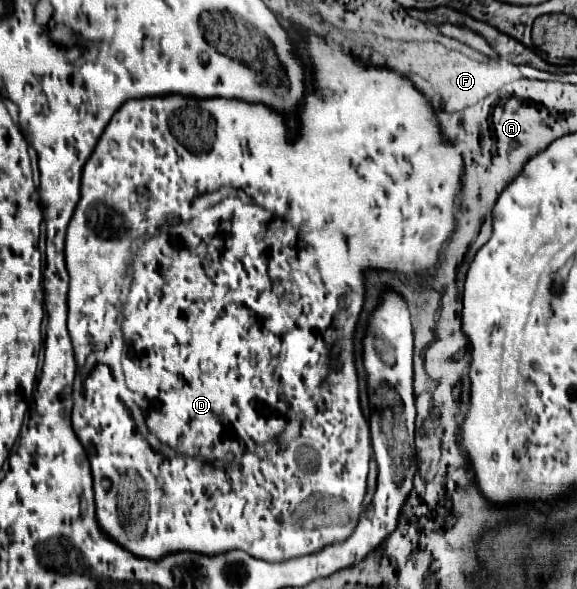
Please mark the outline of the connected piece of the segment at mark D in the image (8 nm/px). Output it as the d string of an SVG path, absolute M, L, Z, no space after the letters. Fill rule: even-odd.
M309 33L309 35L307 35L307 41L305 41L305 43L297 43L297 51L299 51L299 55L301 55L301 57L303 57L303 59L305 59L305 57L307 57L307 59L305 59L305 61L307 61L307 63L309 63L309 65L311 65L311 67L313 67L313 71L315 71L315 73L313 73L313 87L311 87L311 89L307 89L307 97L305 97L305 107L303 107L303 111L301 111L301 129L299 129L299 133L297 133L297 137L295 137L295 139L293 139L293 141L289 141L289 139L287 139L287 127L285 127L285 121L283 121L283 119L281 119L281 117L279 117L279 115L277 115L277 113L275 113L275 111L271 111L271 109L269 109L269 107L265 107L265 105L251 105L251 103L243 103L243 101L235 101L235 99L201 99L201 101L195 101L195 99L187 99L187 97L181 97L181 95L167 95L167 97L155 97L155 99L151 99L151 97L147 97L147 99L131 99L131 101L127 101L127 103L123 103L123 107L121 107L121 109L119 109L119 111L117 111L117 113L115 113L115 115L113 115L113 117L111 117L111 123L109 123L109 125L107 125L107 127L105 127L105 131L103 131L103 135L101 135L101 139L99 139L99 143L97 143L97 147L95 147L95 151L93 151L93 153L91 153L91 157L89 157L89 161L87 161L87 163L85 163L85 167L83 167L83 177L81 177L81 201L79 201L79 205L77 205L77 209L75 209L75 215L73 215L73 219L71 219L71 223L69 223L69 225L68 225L68 228L67 228L67 233L66 233L66 238L65 238L65 262L66 262L66 268L67 268L67 271L68 271L68 274L69 274L69 277L71 277L71 281L69 281L69 290L68 290L68 296L67 296L67 304L68 304L68 318L67 318L67 328L68 328L68 332L69 332L69 335L71 335L71 341L73 341L73 349L75 349L75 361L77 361L77 375L75 375L75 385L73 385L73 401L75 401L75 405L73 405L73 431L75 431L75 435L77 435L77 437L79 437L79 441L81 441L81 443L83 443L83 447L85 447L85 451L87 451L87 457L89 457L89 463L91 463L91 473L93 473L93 489L95 489L95 503L97 503L97 521L99 521L99 525L101 525L101 529L103 529L103 531L105 531L105 533L107 533L107 535L109 535L109 537L113 537L113 539L115 539L115 541L117 541L117 543L121 543L121 545L123 545L123 547L127 547L127 551L131 551L131 553L133 553L133 555L137 555L137 557L147 557L147 559L161 559L161 555L167 555L167 553L173 553L173 551L193 551L193 553L205 553L205 555L217 555L217 553L223 553L223 551L231 551L231 549L241 549L241 551L245 551L245 553L251 553L251 557L259 557L259 559L265 559L265 561L287 561L287 559L293 559L293 557L301 557L301 555L307 555L307 553L315 553L315 551L319 551L319 549L323 549L323 547L325 547L325 545L331 545L331 543L335 543L335 541L343 541L343 539L347 539L347 537L349 537L349 535L351 535L351 533L353 533L353 529L355 529L355 525L357 525L357 519L359 519L359 513L361 513L361 509L363 509L363 507L361 507L361 505L363 505L363 497L365 497L365 487L367 487L367 471L369 471L369 459L371 459L371 441L369 441L369 423L367 423L367 419L365 419L365 415L363 415L363 411L361 411L361 407L359 407L359 389L357 389L357 373L355 373L355 363L353 363L353 335L354 335L354 331L355 331L355 329L356 329L356 325L357 325L357 322L358 322L358 320L359 320L359 317L360 317L360 314L361 314L361 312L362 312L362 309L363 309L363 295L365 295L365 292L366 292L366 288L365 288L365 282L364 282L364 273L365 273L365 269L371 269L371 267L373 267L373 269L387 269L387 271L395 271L395 273L401 273L401 275L417 275L417 273L423 273L423 271L425 271L425 269L433 269L433 267L435 267L435 265L437 265L437 263L439 263L439 251L441 251L441 247L443 247L443 245L445 245L445 243L447 243L447 239L449 239L449 235L451 235L451 233L453 233L453 229L455 229L455 215L453 215L453 213L455 213L455 201L457 201L457 195L459 195L459 189L461 189L461 165L463 165L463 161L461 161L461 153L459 153L459 149L457 149L457 145L453 145L453 143L443 143L443 139L441 139L441 133L439 133L439 123L437 123L437 119L435 119L435 113L433 113L433 109L431 109L431 105L429 105L429 101L427 101L427 99L425 99L425 97L423 97L423 95L421 95L421 93L419 93L419 91L417 91L417 89L415 89L415 87L413 87L413 85L411 85L411 83L409 83L409 81L407 81L407 79L405 79L405 77L403 77L403 75L401 75L401 73L397 73L397 71L391 71L391 69L381 69L381 67L369 67L369 65L363 65L363 63L361 63L361 61L357 61L357 59L355 59L355 57L353 57L353 55L351 55L351 53L349 53L349 51L345 51L345 49L341 49L341 47L339 47L339 45L329 45L329 43L325 43L325 39L321 39L321 37L317 37L317 35L315 35L315 33ZM205 195L213 195L213 199L215 199L215 201L219 201L219 203L217 203L217 207L213 207L213 205L211 205L211 207L205 207L205 209L195 209L195 205L193 205L193 203L195 203L195 201L197 201L197 199L201 199L201 197L205 197ZM339 309L343 309L343 311L345 311L345 315L347 315L347 323L345 323L345 327L343 327L343 333L341 333L341 337L339 337L339 339L337 339L337 343L335 343L335 345L337 345L337 347L339 347L339 351L337 351L337 355L333 355L333 353L335 353L335 349L333 349L333 343L331 343L331 345L329 345L329 343L325 343L325 339L323 339L323 333L325 333L325 329L329 329L329 327L331 327L331 321L333 321L333 315L335 315L335 313L337 313L337 311L339 311ZM99 351L103 351L103 352L104 352L104 357L97 357L97 355L95 355L95 353L99 353ZM307 387L309 387L309 393L307 393L307 395L311 395L311 399L315 399L315 405L317 405L317 413L315 413L315 415L309 415L309 425L307 425L307 419L305 419L305 421L303 421L303 425L301 425L301 435L299 435L299 437L297 437L297 441L293 441L293 445L265 445L265 443L267 443L267 441L273 441L273 439L277 439L277 435L279 435L279 433L281 433L281 431L283 431L283 425L285 425L285 415L287 415L287 413L285 413L285 411L287 411L287 409L289 409L289 401L291 401L291 399L293 399L293 395L297 395L297 393L299 393L299 391L307 391ZM155 439L159 439L159 441L161 441L161 443L165 443L165 445L167 445L167 447L171 447L171 449L175 449L175 451L177 451L177 453L183 453L183 455L189 455L189 457L195 457L195 455L197 455L197 457L203 457L203 459L205 459L205 461L207 461L207 463L169 463L169 459L167 459L167 457L165 457L165 455L163 455L163 453L159 453L159 451L155 451L155 449L153 449L153 447L151 447L151 443L157 443L157 441L155 441ZM249 451L253 451L253 453L251 453L251 461L245 461L245 459L243 459L243 457L245 457L245 453L249 453ZM233 453L235 453L235 457L234 457L234 458L233 458L233 461L237 461L237 455L241 455L241 461L239 461L239 463L221 463L221 461L223 461L223 459L231 459L231 457L233 457ZM137 473L139 473L139 477L141 477L141 483L139 483L139 485L133 485L133 483L131 483L131 481L137 481Z

